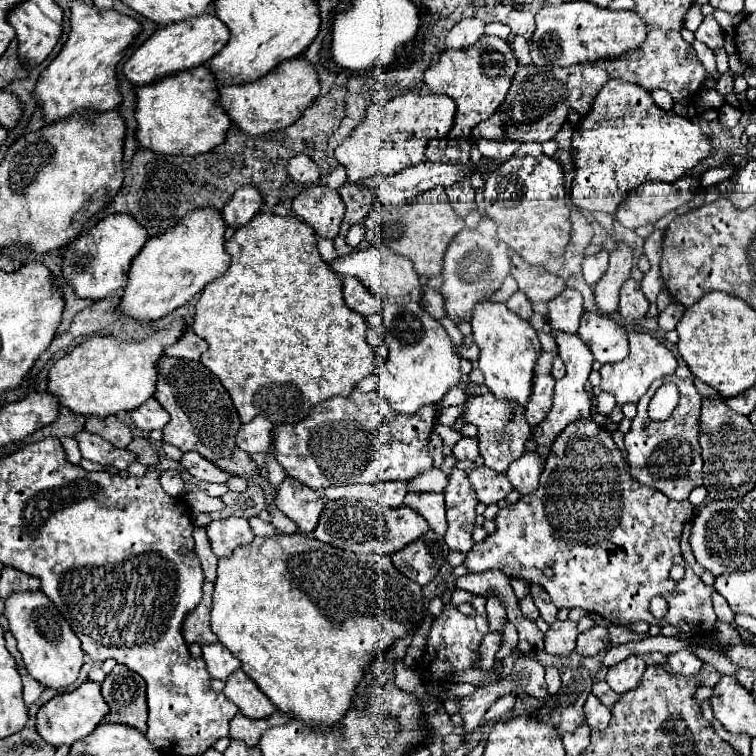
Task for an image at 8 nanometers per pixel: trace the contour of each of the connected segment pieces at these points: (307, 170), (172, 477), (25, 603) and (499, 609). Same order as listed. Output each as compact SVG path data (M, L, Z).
M298 154L288 164L288 174L296 184L316 184L320 180L320 168L306 154Z
M166 470L166 472L162 472L162 476L160 476L160 484L162 484L164 492L168 492L170 496L182 496L182 494L184 494L184 482L182 482L180 474L174 472L174 470Z
M38 590L38 592L16 592L6 598L4 616L10 622L10 632L18 642L24 668L28 674L48 688L66 688L76 678L84 664L84 652L80 648L78 636L58 614L56 606Z
M488 598L486 610L488 610L488 618L490 618L490 630L502 630L504 618L506 618L502 602L498 598Z

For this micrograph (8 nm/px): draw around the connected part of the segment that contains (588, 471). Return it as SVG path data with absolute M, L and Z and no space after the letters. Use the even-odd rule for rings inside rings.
M578 420L570 424L554 442L552 450L544 462L544 472L540 476L540 486L536 492L522 496L516 504L500 508L494 522L496 532L486 536L484 542L476 544L468 554L464 566L468 572L484 572L498 568L510 578L520 578L542 586L554 606L558 608L584 608L594 610L618 622L620 626L632 624L636 620L646 620L648 624L678 626L684 634L696 638L706 638L712 634L716 624L716 614L712 608L712 586L706 586L700 576L694 574L680 552L680 536L684 524L692 518L694 506L688 500L676 502L666 498L662 492L636 482L622 458L622 452L612 440L612 434L592 420ZM682 562L686 566L686 576L682 582L670 580L668 572L672 564ZM554 568L554 578L544 578L542 570ZM652 596L662 596L668 602L668 614L664 618L654 618L648 610Z

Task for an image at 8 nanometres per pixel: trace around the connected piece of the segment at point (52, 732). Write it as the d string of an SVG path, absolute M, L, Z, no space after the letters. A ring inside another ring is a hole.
M88 680L80 684L76 690L58 694L52 700L48 700L36 714L36 730L50 746L62 746L62 744L72 746L76 740L86 738L98 726L98 722L104 720L106 714L108 704L100 694L100 684Z

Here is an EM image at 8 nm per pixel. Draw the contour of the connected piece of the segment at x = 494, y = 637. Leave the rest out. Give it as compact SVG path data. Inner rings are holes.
M490 632L482 640L482 670L490 670L494 664L494 656L502 644L502 634L500 632Z

